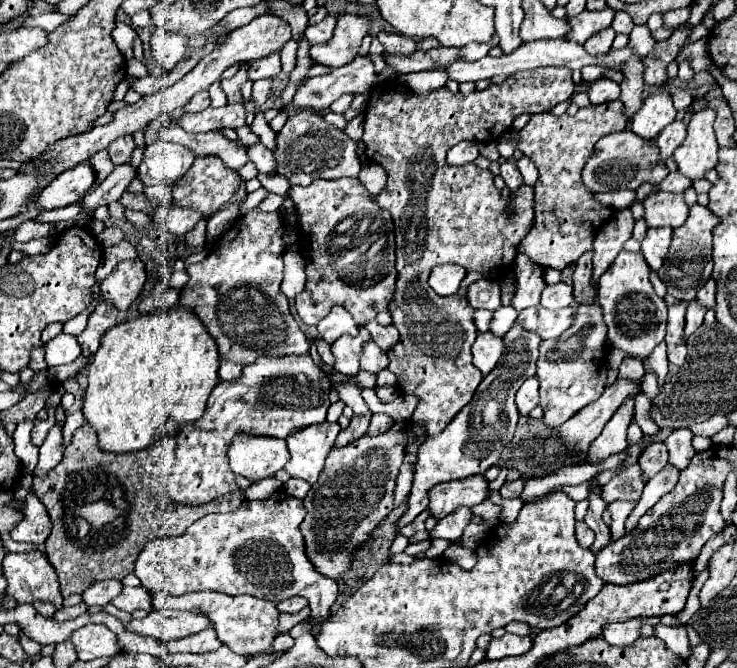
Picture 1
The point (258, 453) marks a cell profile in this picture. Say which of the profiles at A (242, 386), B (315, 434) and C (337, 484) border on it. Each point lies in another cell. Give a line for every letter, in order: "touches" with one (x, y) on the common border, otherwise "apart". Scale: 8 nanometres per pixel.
A: touches (248, 434)
B: touches (288, 452)
C: apart

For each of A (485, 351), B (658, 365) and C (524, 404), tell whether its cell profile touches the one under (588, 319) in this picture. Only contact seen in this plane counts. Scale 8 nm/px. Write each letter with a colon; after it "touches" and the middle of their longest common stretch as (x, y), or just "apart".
A: apart
B: apart
C: touches (538, 389)

